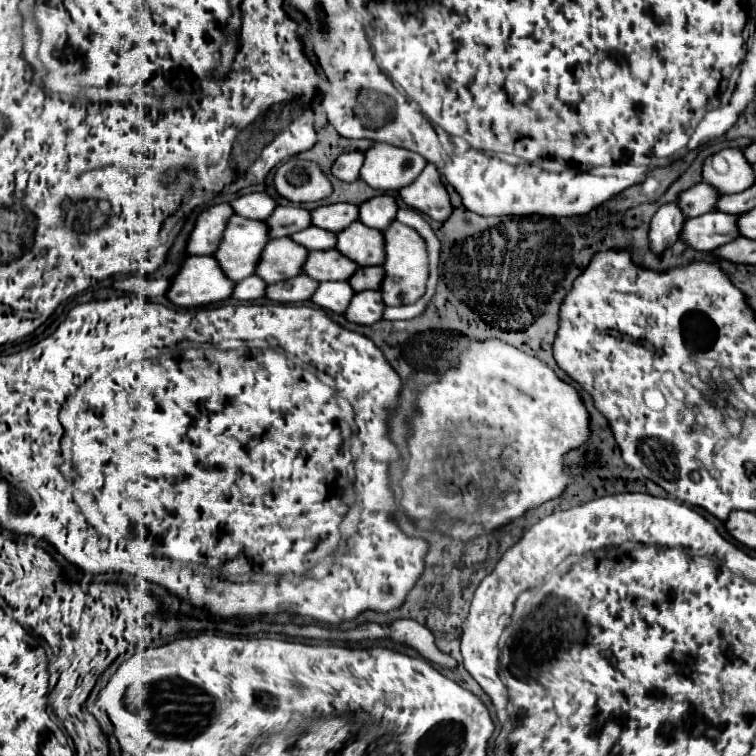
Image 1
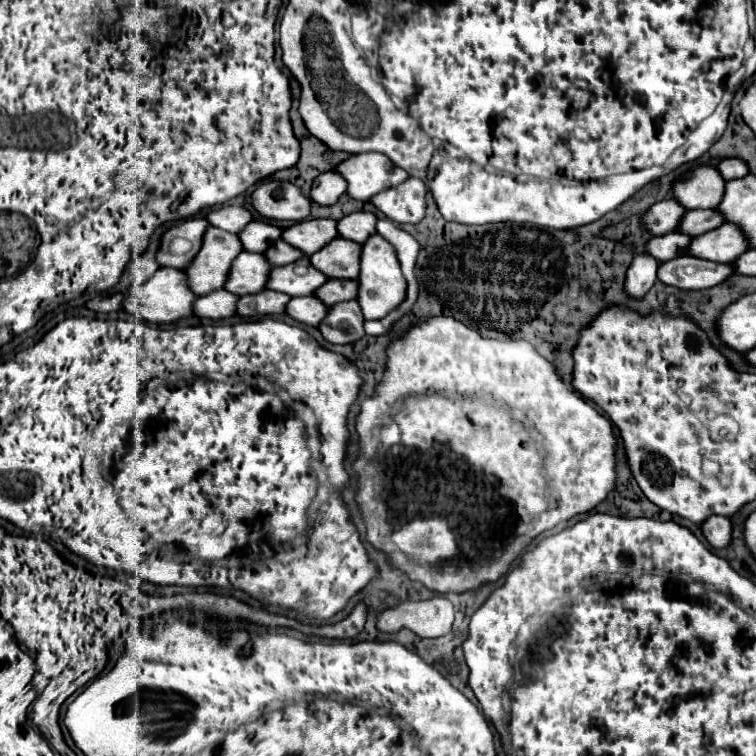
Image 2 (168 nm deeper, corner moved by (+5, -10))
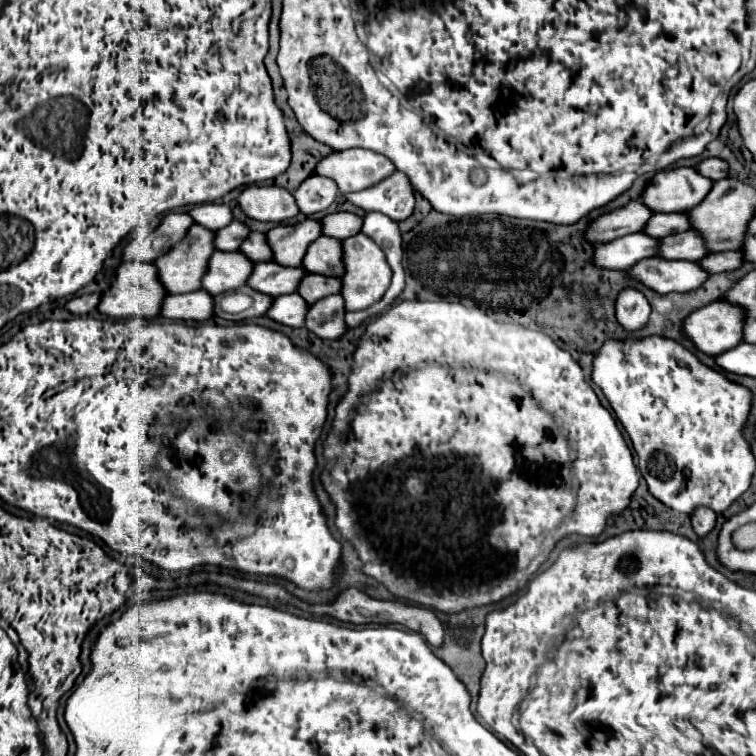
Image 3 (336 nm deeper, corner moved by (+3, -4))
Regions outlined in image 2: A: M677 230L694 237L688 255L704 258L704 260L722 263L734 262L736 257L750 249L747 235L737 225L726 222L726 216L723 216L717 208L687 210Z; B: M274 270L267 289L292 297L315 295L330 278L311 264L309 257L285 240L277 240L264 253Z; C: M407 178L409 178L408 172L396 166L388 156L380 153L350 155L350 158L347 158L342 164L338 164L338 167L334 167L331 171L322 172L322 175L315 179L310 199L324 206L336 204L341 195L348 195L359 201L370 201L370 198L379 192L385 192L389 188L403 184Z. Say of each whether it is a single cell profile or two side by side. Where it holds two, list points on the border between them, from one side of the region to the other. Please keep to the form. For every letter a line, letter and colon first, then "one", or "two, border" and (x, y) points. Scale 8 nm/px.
A: two, border (726, 222), (710, 230), (694, 237)
B: two, border (308, 257), (302, 257), (291, 263), (274, 267)
C: two, border (334, 170), (346, 181), (346, 194)

